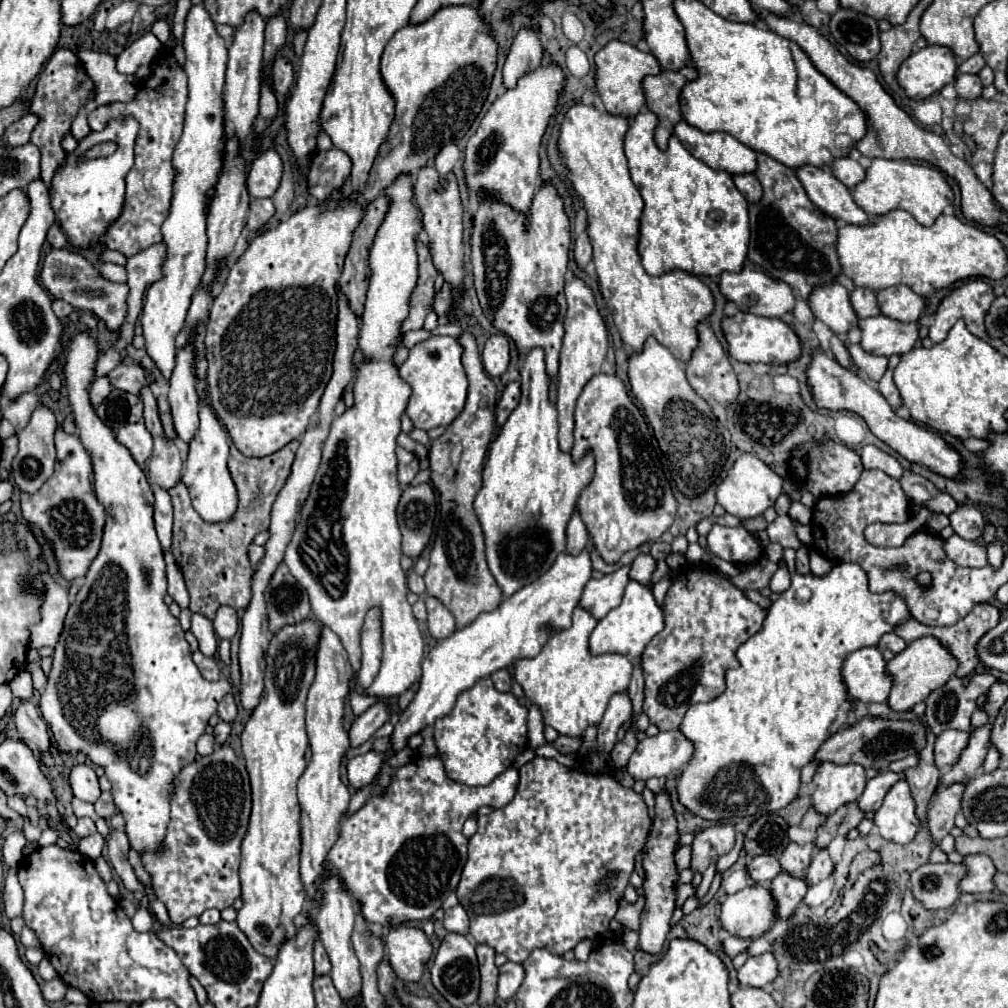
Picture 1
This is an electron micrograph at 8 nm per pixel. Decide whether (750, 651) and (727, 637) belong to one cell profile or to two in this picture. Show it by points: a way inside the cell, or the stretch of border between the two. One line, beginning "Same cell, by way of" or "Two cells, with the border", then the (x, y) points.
Two cells, with the border (719, 696), (726, 690), (726, 671), (739, 667), (739, 661), (735, 656), (738, 647), (762, 628), (764, 619), (767, 617), (767, 610)

